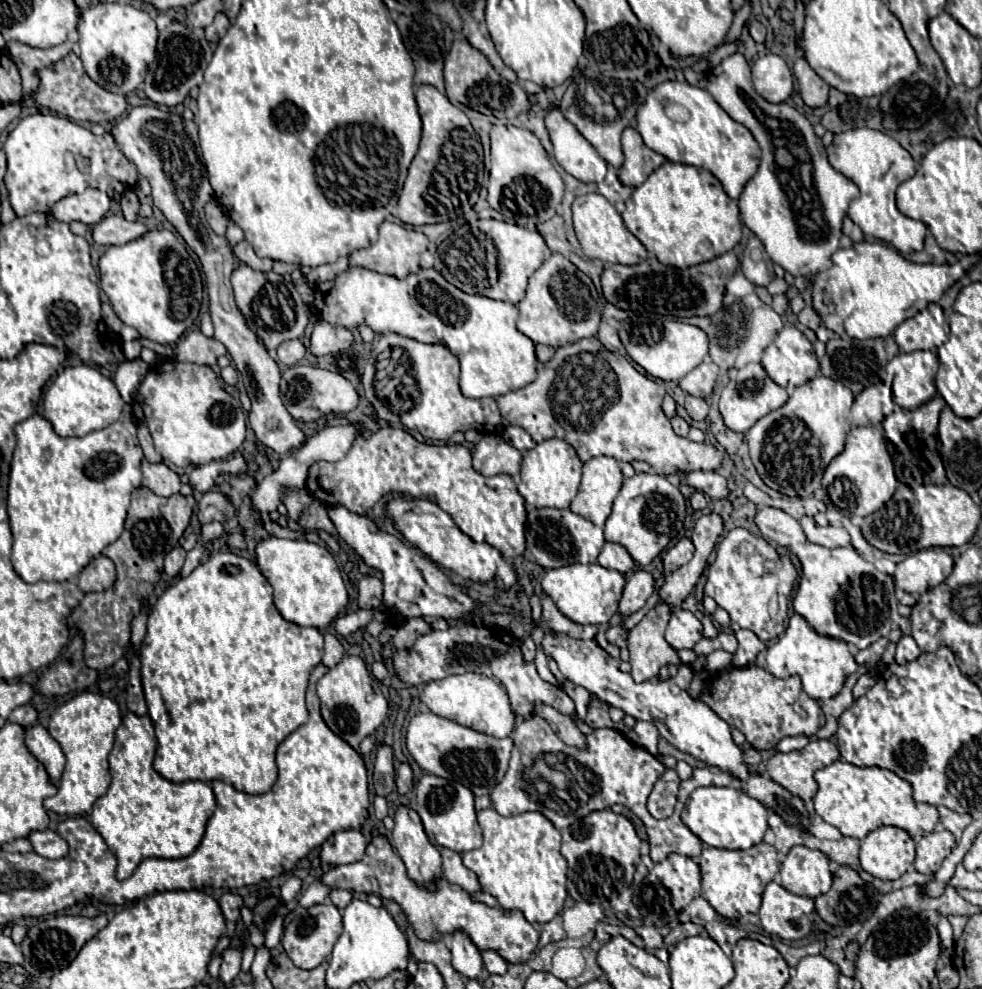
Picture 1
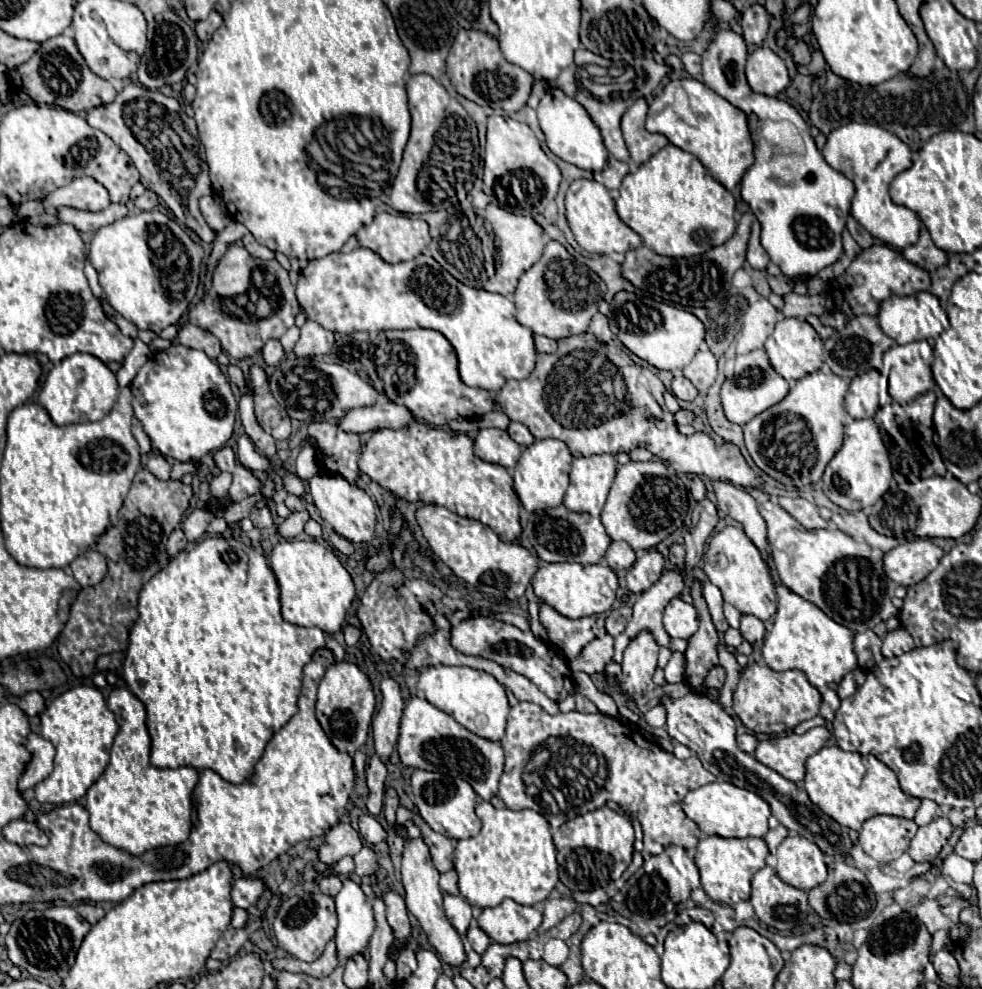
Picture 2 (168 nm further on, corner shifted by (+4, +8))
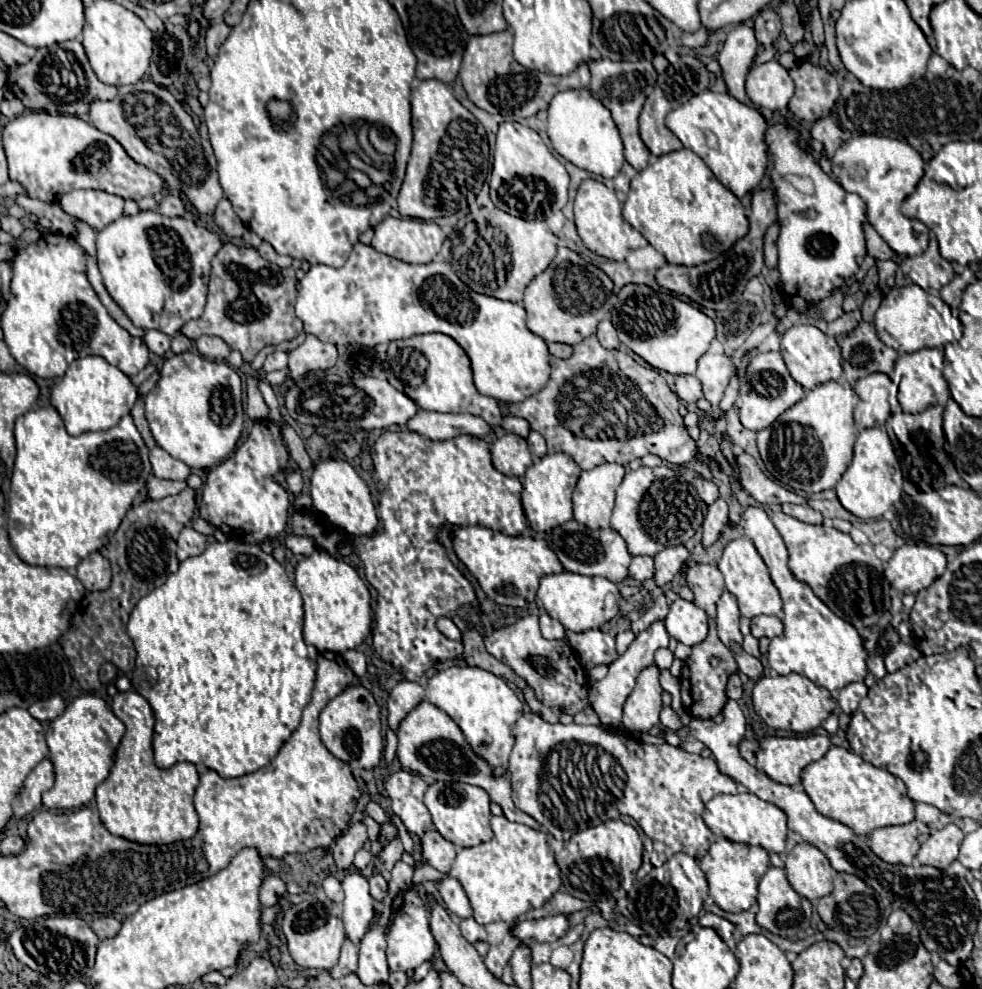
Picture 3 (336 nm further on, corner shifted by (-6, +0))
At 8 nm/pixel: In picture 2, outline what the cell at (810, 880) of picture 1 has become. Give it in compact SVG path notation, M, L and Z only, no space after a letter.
M803 836L785 838L777 848L777 874L783 882L809 892L827 878L825 856L819 846Z

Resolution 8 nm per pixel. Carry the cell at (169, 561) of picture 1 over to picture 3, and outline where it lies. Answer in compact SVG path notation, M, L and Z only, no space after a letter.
M183 528L177 540L177 558L185 560L189 556L199 556L207 546L207 538L199 532L195 532L193 528Z

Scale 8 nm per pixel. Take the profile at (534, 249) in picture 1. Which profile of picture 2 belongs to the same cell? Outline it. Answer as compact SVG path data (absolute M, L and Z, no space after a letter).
M490 203L479 212L479 215L491 224L493 232L495 232L496 250L499 255L499 265L495 265L495 276L487 278L487 284L484 284L483 288L489 292L511 296L515 292L519 276L525 270L529 270L543 254L547 238L543 236L543 228L531 216L518 216L509 210L503 210L497 204Z

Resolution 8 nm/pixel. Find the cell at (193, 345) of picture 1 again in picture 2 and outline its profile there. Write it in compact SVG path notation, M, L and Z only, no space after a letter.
M187 324L187 326L183 326L179 330L179 342L183 346L187 346L187 348L195 348L195 350L205 352L211 360L215 360L221 354L219 340L211 332L203 330L203 328L195 326L195 324Z

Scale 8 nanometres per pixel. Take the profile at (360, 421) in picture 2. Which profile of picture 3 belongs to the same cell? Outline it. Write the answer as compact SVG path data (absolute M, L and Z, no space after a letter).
M419 410L407 424L409 432L417 432L429 440L449 440L461 434L483 438L491 428L483 418L473 414L441 414Z

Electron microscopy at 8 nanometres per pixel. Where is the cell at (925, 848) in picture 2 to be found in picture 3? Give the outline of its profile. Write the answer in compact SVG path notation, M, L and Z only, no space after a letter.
M947 824L941 830L933 830L927 842L921 846L917 860L925 866L935 866L945 870L957 858L963 838L965 834L955 824Z

